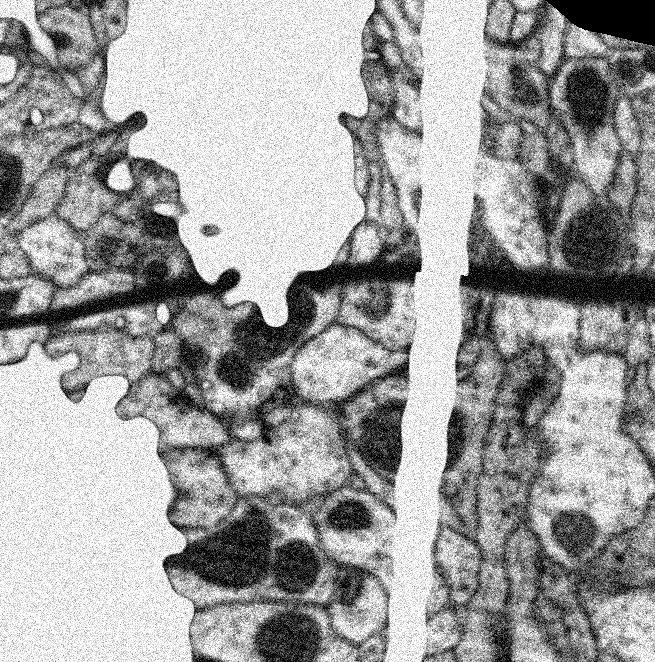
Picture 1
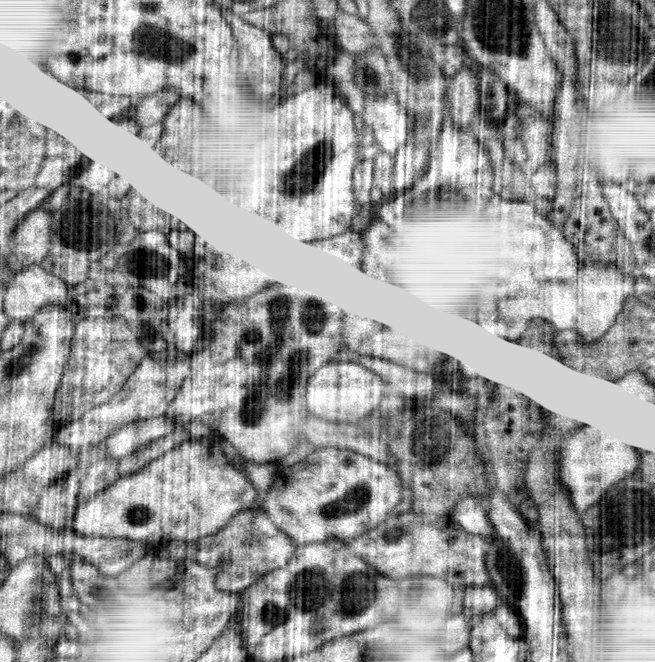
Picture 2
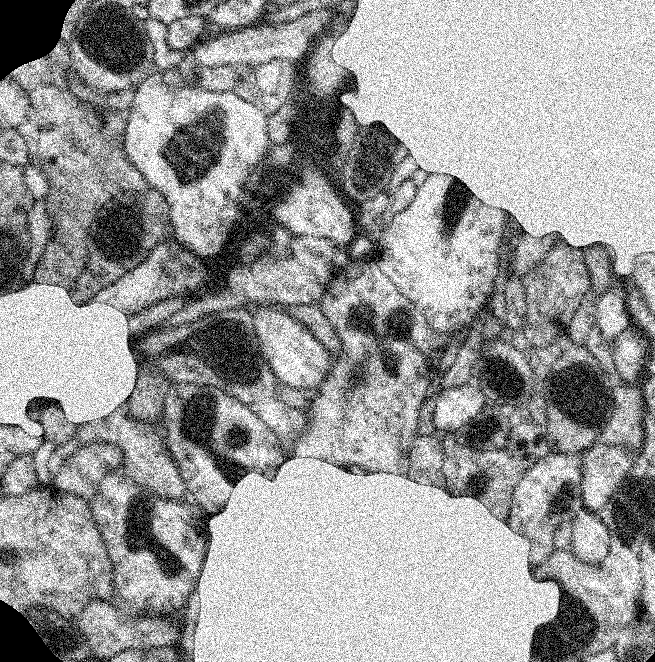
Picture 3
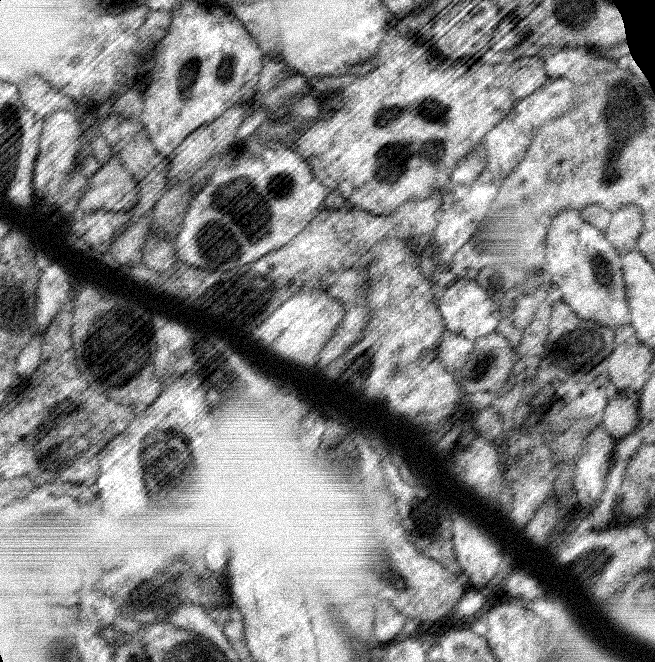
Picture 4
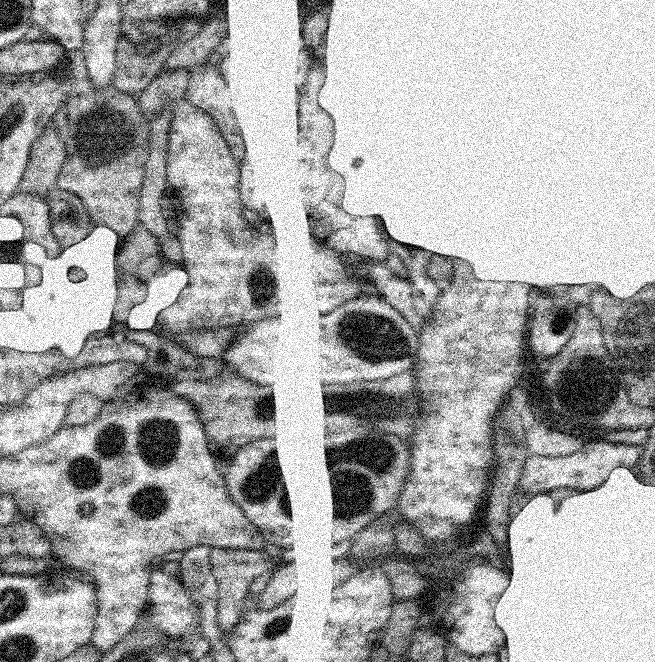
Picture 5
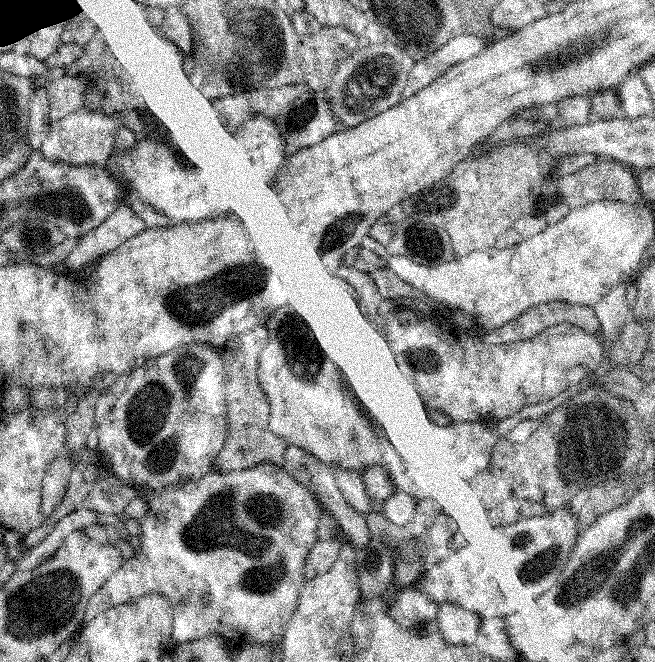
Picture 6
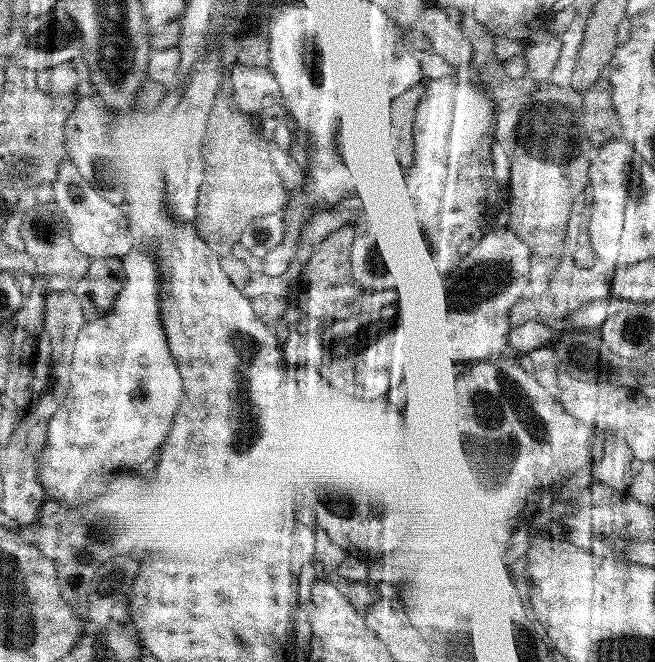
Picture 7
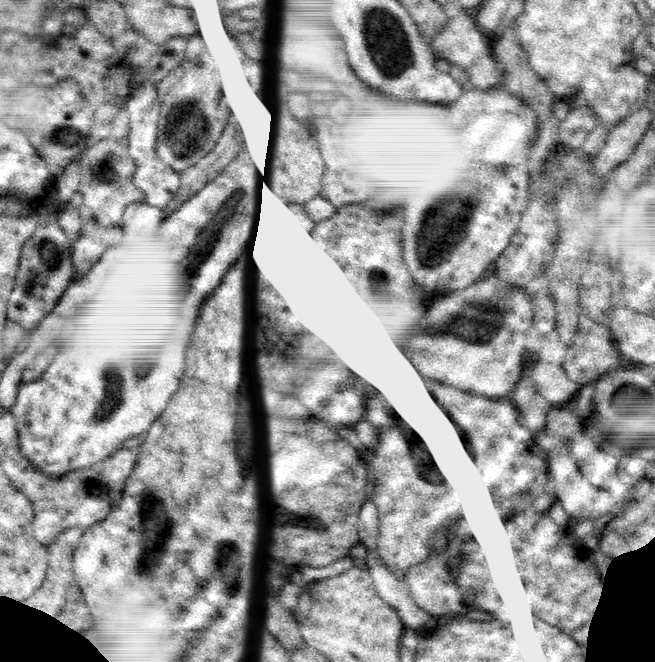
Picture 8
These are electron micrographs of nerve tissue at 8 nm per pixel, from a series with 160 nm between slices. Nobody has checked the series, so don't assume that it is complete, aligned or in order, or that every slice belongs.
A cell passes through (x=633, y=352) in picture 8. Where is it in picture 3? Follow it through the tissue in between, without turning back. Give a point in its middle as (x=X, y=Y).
(x=589, y=543)

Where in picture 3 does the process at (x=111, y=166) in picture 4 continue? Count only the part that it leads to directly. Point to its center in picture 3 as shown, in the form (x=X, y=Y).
(x=58, y=426)

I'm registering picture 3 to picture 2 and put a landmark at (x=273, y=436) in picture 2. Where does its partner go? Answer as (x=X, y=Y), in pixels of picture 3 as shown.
(x=301, y=433)

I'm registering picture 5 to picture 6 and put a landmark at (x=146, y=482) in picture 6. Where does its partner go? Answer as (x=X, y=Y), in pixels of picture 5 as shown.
(x=227, y=520)

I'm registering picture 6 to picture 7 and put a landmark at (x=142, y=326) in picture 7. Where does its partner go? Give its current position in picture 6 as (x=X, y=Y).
(x=301, y=161)

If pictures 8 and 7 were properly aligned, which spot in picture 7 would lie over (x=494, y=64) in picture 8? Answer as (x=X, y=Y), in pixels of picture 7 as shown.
(x=449, y=33)

